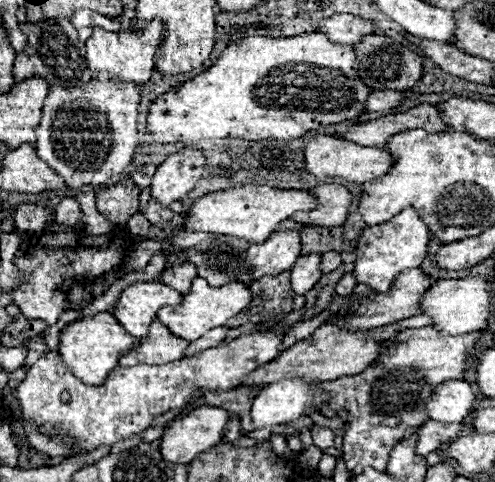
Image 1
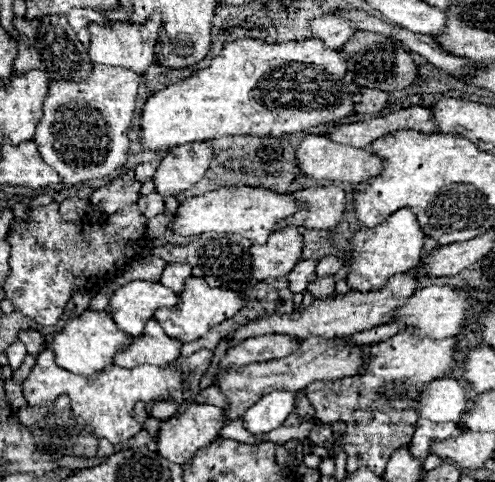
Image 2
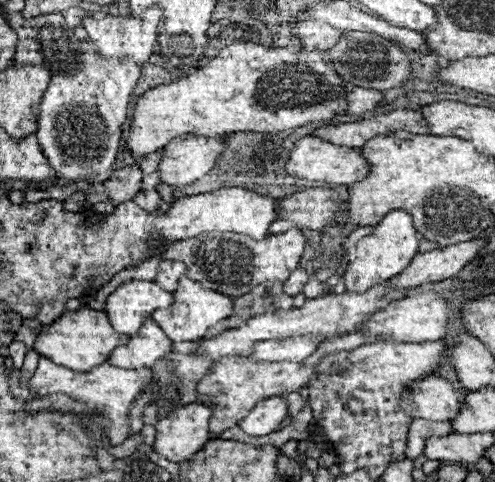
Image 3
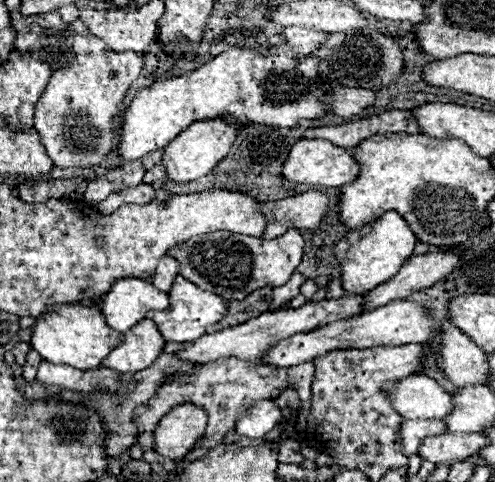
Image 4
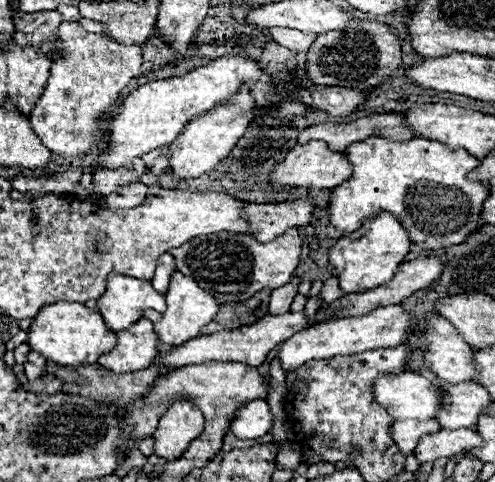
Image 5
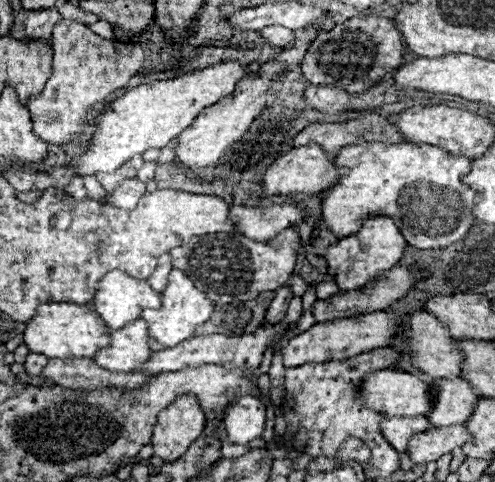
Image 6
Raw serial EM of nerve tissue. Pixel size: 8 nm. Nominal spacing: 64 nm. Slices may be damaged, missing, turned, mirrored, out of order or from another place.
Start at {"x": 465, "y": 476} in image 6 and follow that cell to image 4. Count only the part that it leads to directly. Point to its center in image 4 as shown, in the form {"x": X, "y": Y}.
{"x": 459, "y": 475}

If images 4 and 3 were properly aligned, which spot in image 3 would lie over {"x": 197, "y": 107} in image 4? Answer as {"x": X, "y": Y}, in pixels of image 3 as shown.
{"x": 197, "y": 107}

